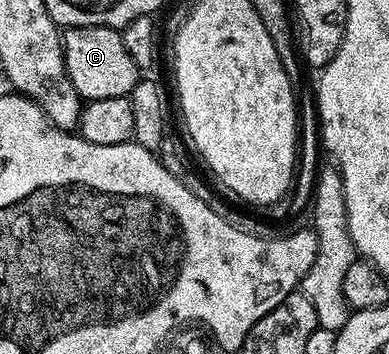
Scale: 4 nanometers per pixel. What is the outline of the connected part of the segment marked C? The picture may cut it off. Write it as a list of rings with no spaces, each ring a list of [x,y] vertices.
[[[73,25],[63,30],[62,36],[64,69],[70,83],[74,83],[76,94],[85,102],[129,96],[136,82],[141,80],[140,68],[130,59],[121,30],[101,25]]]

